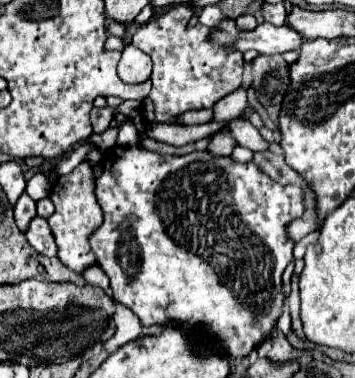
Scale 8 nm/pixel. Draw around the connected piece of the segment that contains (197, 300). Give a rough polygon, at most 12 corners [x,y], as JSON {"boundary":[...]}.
{"boundary":[[103,156],[115,302],[231,360],[275,336],[295,184]]}

